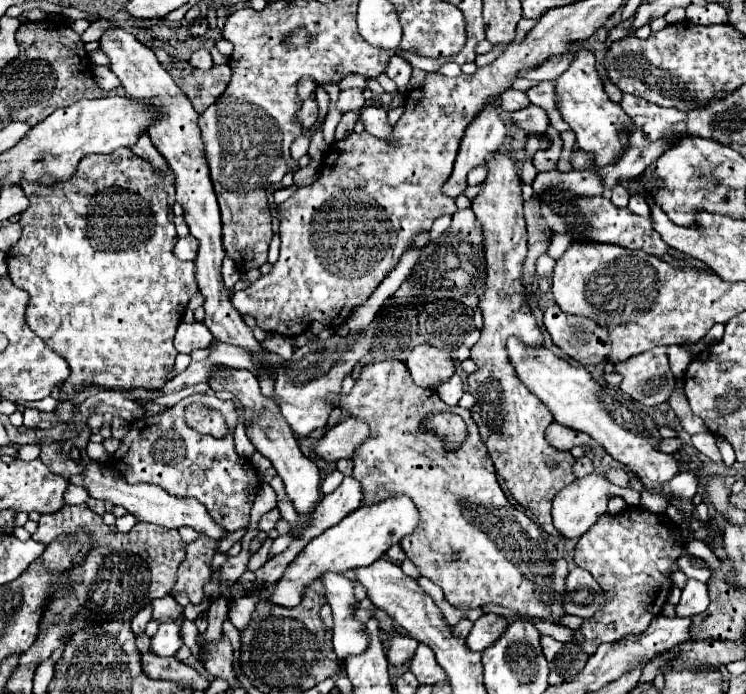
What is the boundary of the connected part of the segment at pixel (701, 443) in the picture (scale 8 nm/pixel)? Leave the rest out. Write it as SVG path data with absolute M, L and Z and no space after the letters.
M707 431L707 433L697 433L697 435L691 437L691 441L693 441L693 445L695 445L695 449L697 449L699 453L703 453L705 457L709 457L709 459L711 459L713 463L717 463L717 465L723 465L721 453L719 453L719 449L715 447L715 435L713 435L711 431Z

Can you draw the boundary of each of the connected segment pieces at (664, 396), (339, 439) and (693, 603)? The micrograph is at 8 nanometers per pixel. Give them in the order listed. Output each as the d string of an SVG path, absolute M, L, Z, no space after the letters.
M655 347L639 355L633 355L627 361L617 361L615 373L623 377L619 385L621 391L647 407L665 403L675 387L675 377L669 369L667 355L655 355Z
M349 417L343 423L329 429L329 433L313 445L313 451L325 461L351 459L355 449L367 439L369 439L369 425L361 419Z
M689 579L683 593L681 601L675 607L677 617L693 617L703 613L709 607L709 595L707 595L707 585L699 583L695 579Z

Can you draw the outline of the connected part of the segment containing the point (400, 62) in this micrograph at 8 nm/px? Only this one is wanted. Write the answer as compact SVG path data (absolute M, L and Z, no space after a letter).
M395 55L389 63L387 63L387 69L385 69L385 75L389 79L393 79L397 83L397 89L399 93L407 93L409 91L409 79L411 79L411 71L413 67L409 67L409 63L405 63L405 59L401 59L399 55Z

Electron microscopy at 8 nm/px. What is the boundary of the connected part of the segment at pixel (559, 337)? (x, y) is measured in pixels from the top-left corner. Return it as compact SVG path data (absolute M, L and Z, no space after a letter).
M553 305L553 307L545 309L545 329L549 331L553 343L581 365L597 365L597 363L607 361L607 357L609 357L611 347L609 347L607 331L603 333L601 325L597 321L593 321L593 319L563 313L557 305Z

